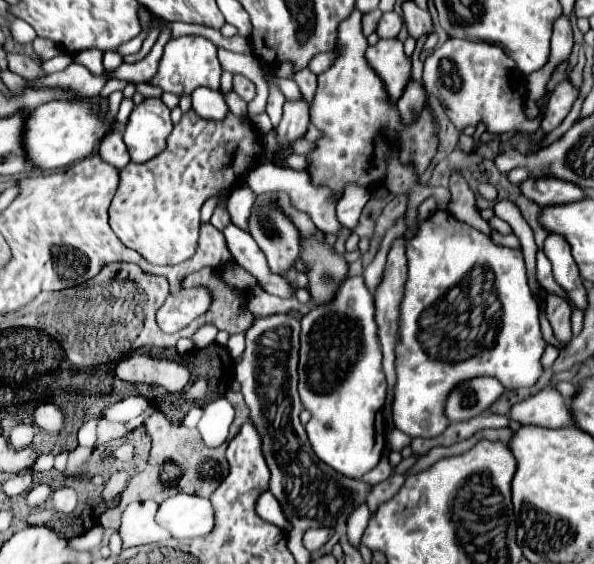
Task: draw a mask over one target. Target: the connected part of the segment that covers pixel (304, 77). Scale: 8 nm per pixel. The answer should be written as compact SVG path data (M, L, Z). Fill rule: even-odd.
M308 68L300 70L300 72L294 74L294 82L298 84L304 98L308 98L308 102L312 102L312 96L314 96L314 90L316 90L316 74L312 74Z

